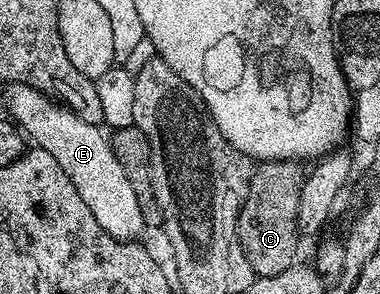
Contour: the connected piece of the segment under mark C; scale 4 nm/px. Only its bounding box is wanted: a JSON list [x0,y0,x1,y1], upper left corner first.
[236,161,306,278]

